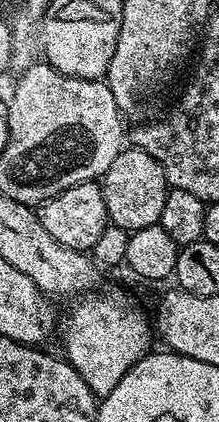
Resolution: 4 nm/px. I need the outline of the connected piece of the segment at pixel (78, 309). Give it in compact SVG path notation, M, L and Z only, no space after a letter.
M99 292L97 295L86 295L70 313L66 326L62 329L62 349L65 360L70 362L75 371L88 383L95 398L107 397L128 375L140 358L151 352L150 333L152 337L152 321L140 313L136 306L126 302L124 296L116 293L113 296Z

